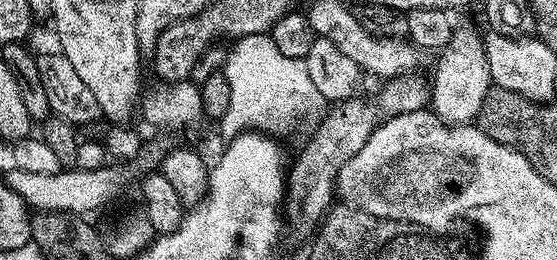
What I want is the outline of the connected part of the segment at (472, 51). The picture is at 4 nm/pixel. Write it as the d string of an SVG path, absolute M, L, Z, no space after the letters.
M454 28L453 38L440 50L437 70L431 76L431 109L447 125L476 122L479 107L491 88L491 78L482 34L473 29Z

